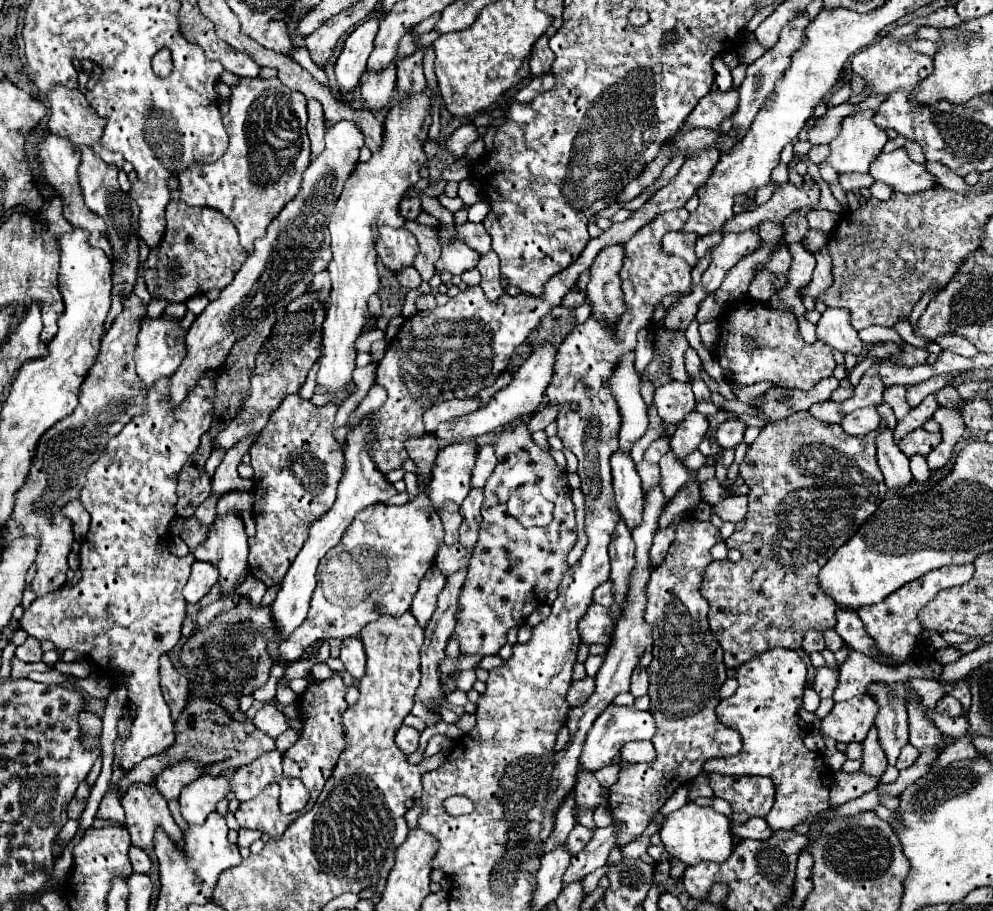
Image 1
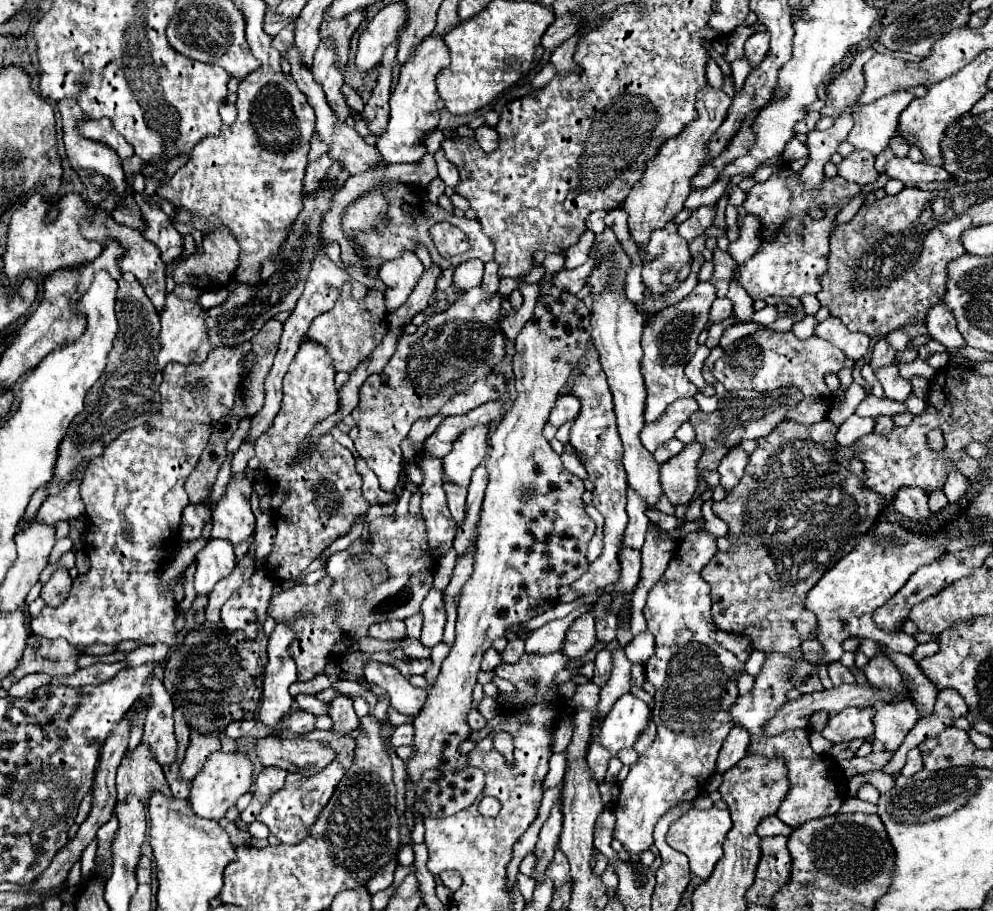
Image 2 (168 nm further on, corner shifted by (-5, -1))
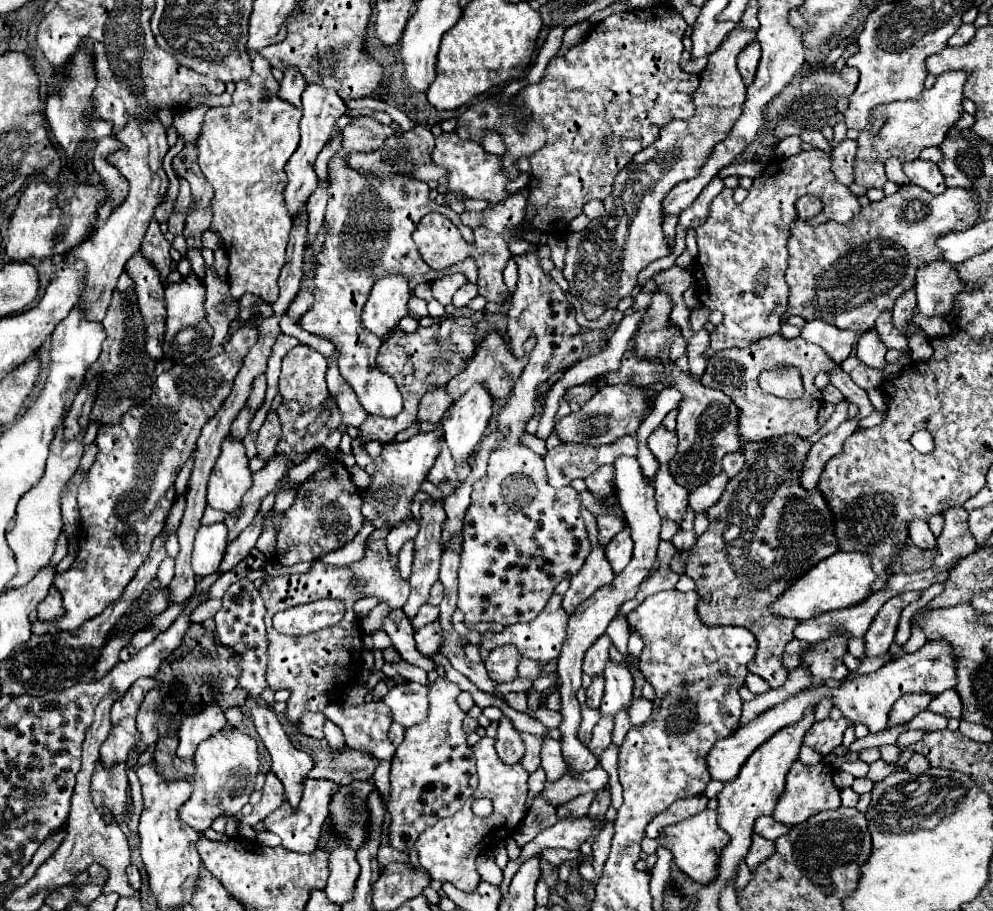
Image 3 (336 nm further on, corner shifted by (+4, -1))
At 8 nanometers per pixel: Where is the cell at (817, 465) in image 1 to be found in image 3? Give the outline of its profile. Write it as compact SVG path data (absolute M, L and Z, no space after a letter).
M783 436L765 442L745 444L745 466L743 470L727 482L721 500L709 508L709 528L697 538L691 554L687 558L685 574L697 584L697 614L705 626L745 626L757 638L757 654L749 664L749 672L767 680L771 688L779 688L787 680L787 670L781 664L783 646L793 638L797 620L779 618L769 612L769 604L797 580L811 566L839 550L837 538L833 536L831 510L819 490L807 492L799 486L799 470L803 470L803 460L811 444L799 436Z

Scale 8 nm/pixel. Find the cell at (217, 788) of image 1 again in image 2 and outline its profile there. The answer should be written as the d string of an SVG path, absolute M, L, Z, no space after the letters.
M214 752L210 754L208 762L204 764L204 770L192 780L192 790L190 790L190 806L196 816L208 818L208 820L220 820L230 806L236 804L236 800L246 794L252 786L252 762L248 756L236 752L236 754L226 754L226 752Z

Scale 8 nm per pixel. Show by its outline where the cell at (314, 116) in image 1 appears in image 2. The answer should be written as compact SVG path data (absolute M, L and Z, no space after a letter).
M324 154L324 158L310 162L306 168L306 178L304 178L304 194L308 194L310 190L316 190L320 184L320 178L324 178L326 170L330 168L332 160L328 158L328 154Z

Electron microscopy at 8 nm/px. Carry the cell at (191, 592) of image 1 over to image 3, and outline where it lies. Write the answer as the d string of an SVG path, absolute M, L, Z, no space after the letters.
M223 522L211 526L199 526L195 534L193 550L193 570L197 576L207 576L217 572L223 552L227 546L227 526Z

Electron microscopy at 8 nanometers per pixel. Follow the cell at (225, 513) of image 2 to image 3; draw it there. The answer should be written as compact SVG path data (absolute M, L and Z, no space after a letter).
M227 436L221 444L221 454L209 478L207 504L215 510L225 510L233 516L243 494L251 488L251 470L245 446L241 440Z

